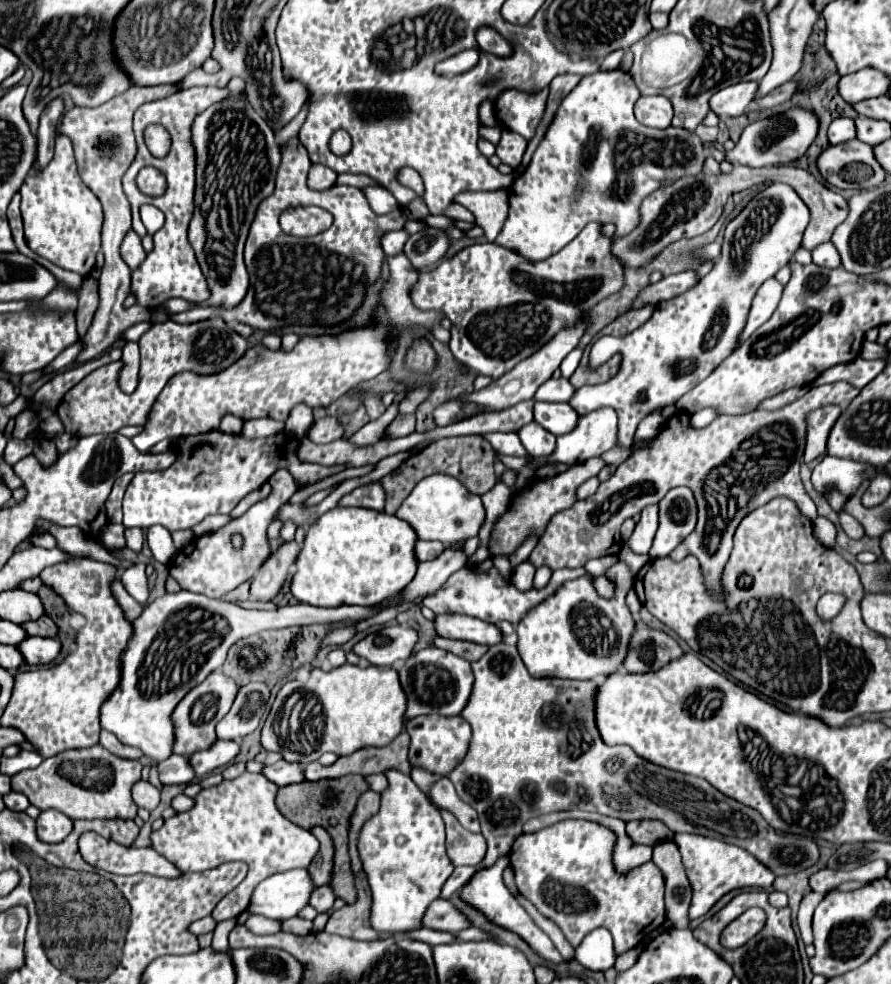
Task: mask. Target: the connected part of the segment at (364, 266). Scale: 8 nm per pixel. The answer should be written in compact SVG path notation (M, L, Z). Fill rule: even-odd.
M297 138L283 144L283 160L277 172L275 192L259 204L257 216L251 224L249 238L245 244L245 266L251 278L251 286L249 286L245 300L239 306L231 310L223 310L223 308L217 310L225 322L237 320L237 322L243 322L251 328L265 330L265 332L275 332L279 328L293 326L293 324L303 324L303 326L319 324L327 328L341 326L349 322L349 318L357 312L357 308L363 306L363 300L365 300L363 292L371 288L373 282L379 278L381 264L385 260L385 254L380 246L380 237L386 232L401 230L407 221L407 214L403 210L395 210L385 215L373 214L369 210L369 204L363 192L351 186L333 186L323 192L309 190L305 184L309 166L311 166L311 160L307 156L307 150L301 146ZM311 204L331 212L335 218L333 226L315 238L295 238L295 236L283 234L279 224L280 214L290 207L311 206Z

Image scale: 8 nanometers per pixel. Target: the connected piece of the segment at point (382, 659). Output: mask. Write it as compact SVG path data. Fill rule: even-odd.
M389 626L375 634L365 636L353 646L353 652L367 658L373 666L391 666L413 654L417 632L405 626Z

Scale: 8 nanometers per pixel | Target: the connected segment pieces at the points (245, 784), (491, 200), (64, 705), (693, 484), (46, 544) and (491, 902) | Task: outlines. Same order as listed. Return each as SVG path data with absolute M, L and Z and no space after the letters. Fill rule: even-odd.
M245 772L235 780L223 780L219 786L201 790L191 810L165 820L165 824L151 834L151 846L181 872L209 870L233 860L241 860L249 866L245 880L213 910L211 916L217 922L239 916L249 906L259 882L285 870L309 868L309 862L313 862L319 852L317 838L277 810L277 790L277 784L269 782L263 774Z
M506 189L495 192L465 192L457 196L457 202L475 214L476 224L485 230L489 242L501 232L509 211L509 192Z
M89 558L71 560L71 562L47 566L45 570L41 570L39 578L43 580L43 584L47 584L57 594L61 594L73 612L83 614L87 618L87 624L77 634L77 650L71 652L61 664L33 670L33 672L15 674L13 696L1 716L1 726L19 728L25 734L25 738L31 744L35 744L39 754L43 758L49 758L69 748L89 748L89 746L99 744L101 702L105 702L105 698L109 698L109 694L117 690L115 686L119 684L119 678L121 678L121 654L125 646L129 644L129 638L133 638L133 626L125 618L123 608L119 606L117 598L111 592L111 584L119 580L119 570L113 564L105 564L105 562L97 562Z
M849 382L813 386L803 398L787 404L781 410L755 410L741 416L717 416L705 428L693 428L691 414L687 412L673 414L665 422L661 434L649 442L633 444L631 456L617 466L609 480L599 484L593 496L587 500L577 500L571 508L561 510L551 518L545 534L533 548L527 562L531 562L535 568L549 566L551 570L561 570L585 566L589 560L605 554L619 554L621 524L627 518L637 516L645 506L659 504L659 500L671 488L687 486L697 500L697 526L693 534L689 534L685 542L673 550L671 558L681 560L687 554L697 556L707 592L713 598L725 598L721 574L733 548L733 532L751 510L763 506L771 498L787 496L809 520L817 518L817 506L799 478L799 464L803 460L807 438L807 416L809 412L827 404L849 406L857 394L859 390ZM715 470L749 470L749 480L731 480L727 476L721 486L719 482L713 482L715 488L711 488L709 482Z
M37 533L32 538L32 545L52 549L57 546L57 542L51 534Z
M501 858L501 860L497 860L497 864L485 868L485 870L479 870L479 872L469 880L469 884L463 888L463 894L461 894L461 896L465 898L465 902L469 902L469 904L473 904L475 908L479 908L479 910L481 910L489 920L493 920L495 924L499 924L499 926L503 926L503 928L507 928L507 930L519 934L535 952L539 952L539 954L543 956L545 961L552 964L563 962L564 959L555 948L553 942L531 922L529 914L521 908L521 904L519 904L519 902L513 898L513 894L505 888L501 874L503 874L503 868L505 868L507 864L509 864L509 858Z

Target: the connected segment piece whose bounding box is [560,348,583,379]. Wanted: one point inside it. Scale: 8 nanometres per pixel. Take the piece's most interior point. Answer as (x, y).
(571, 361)

